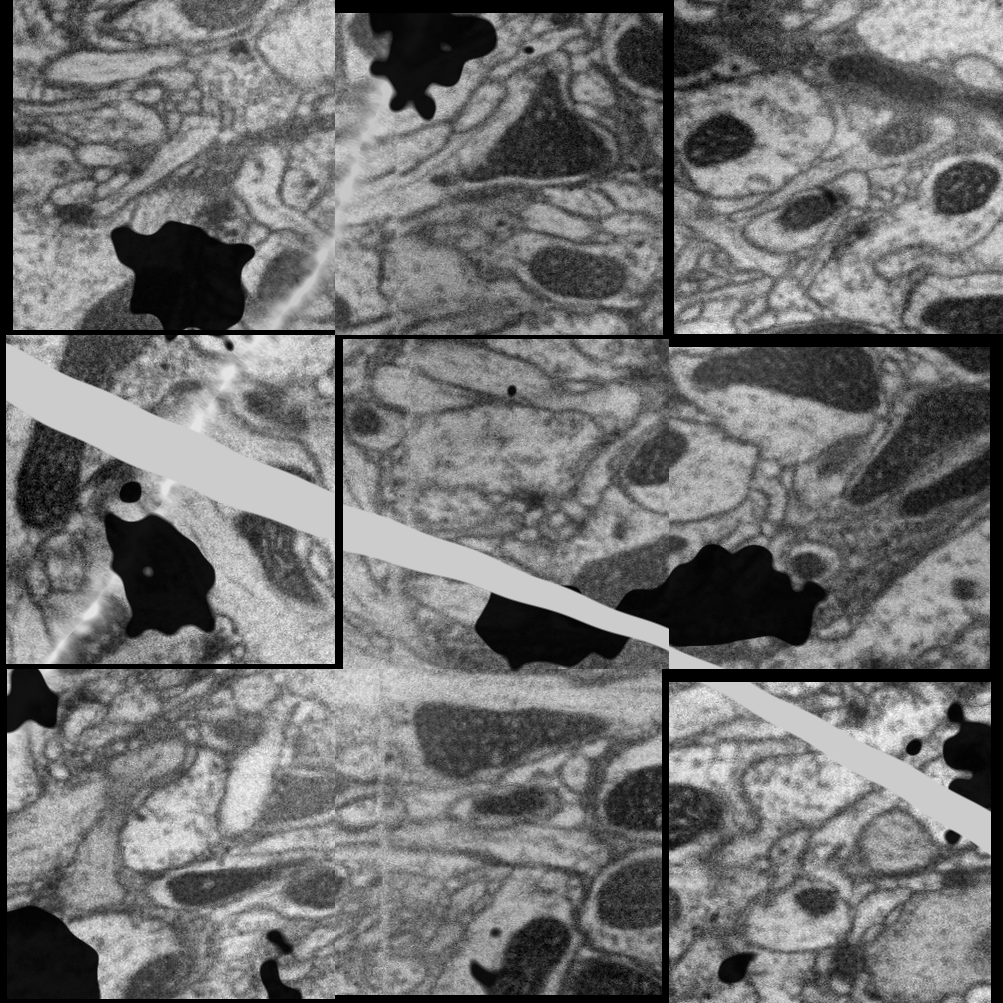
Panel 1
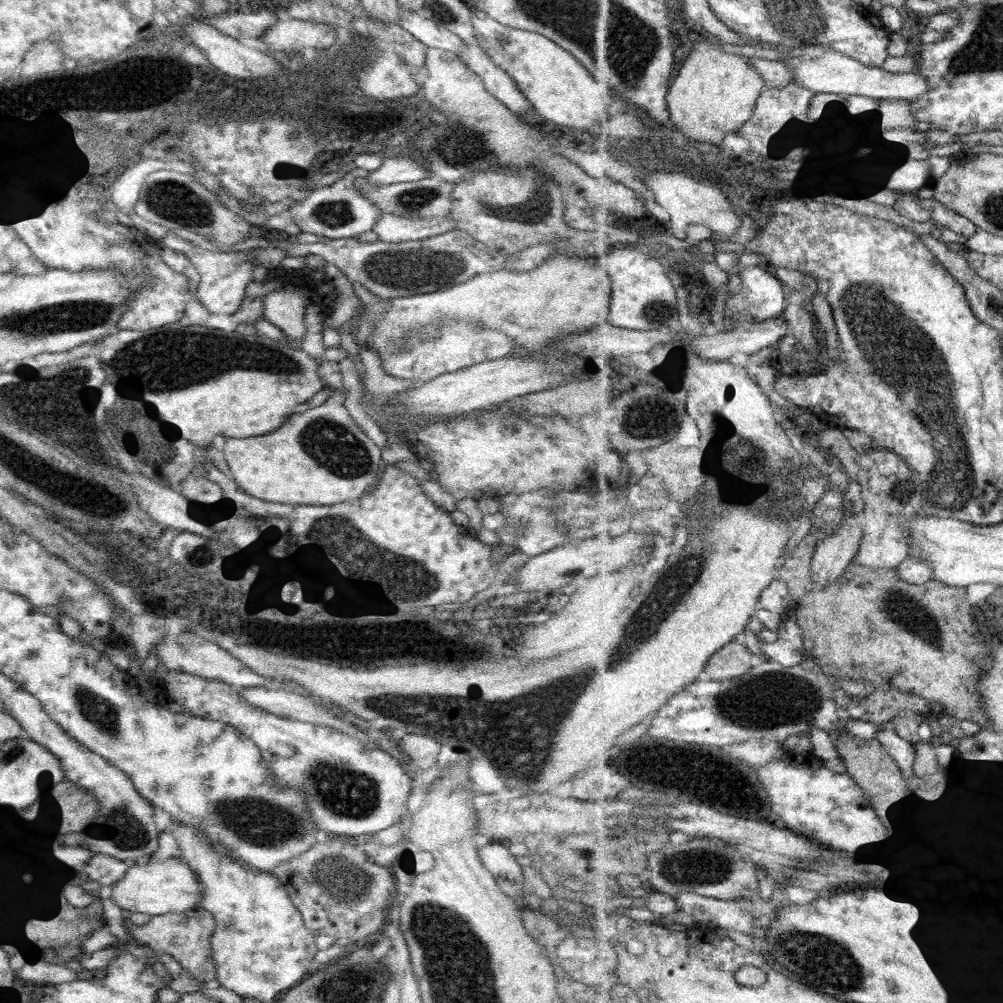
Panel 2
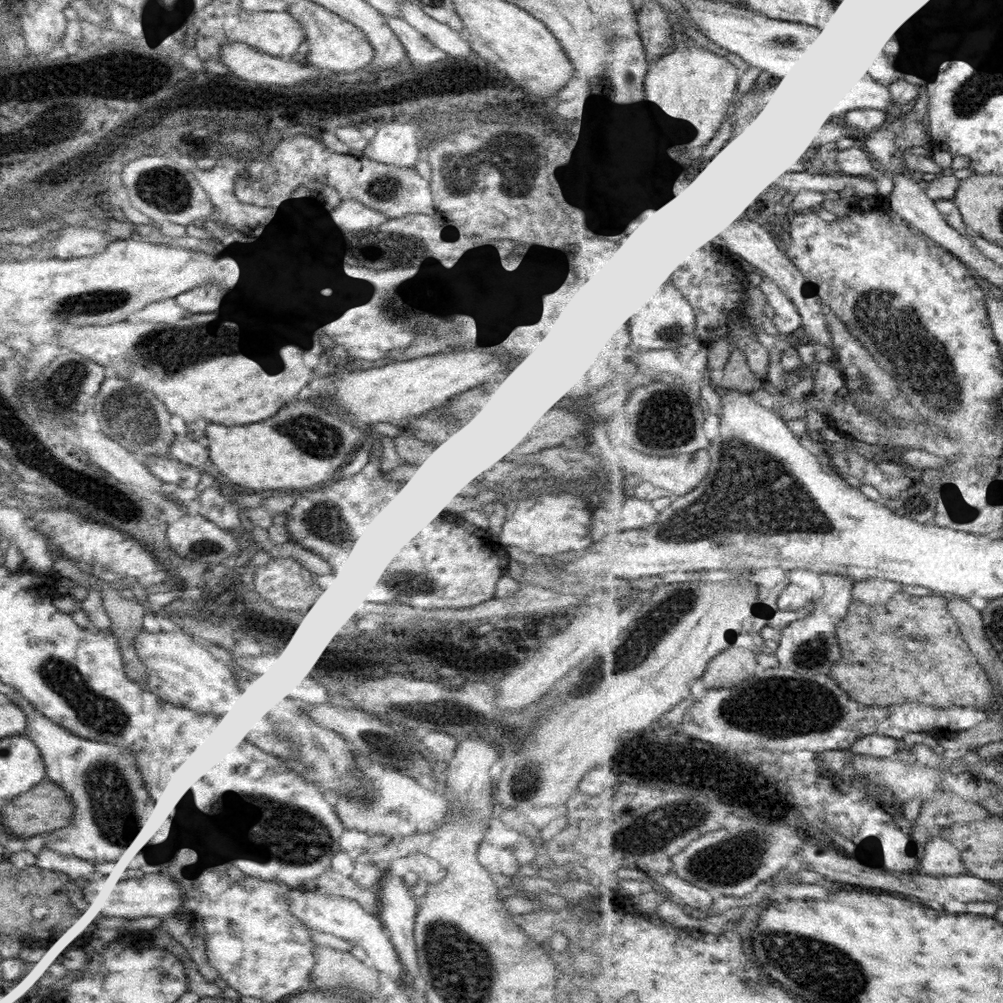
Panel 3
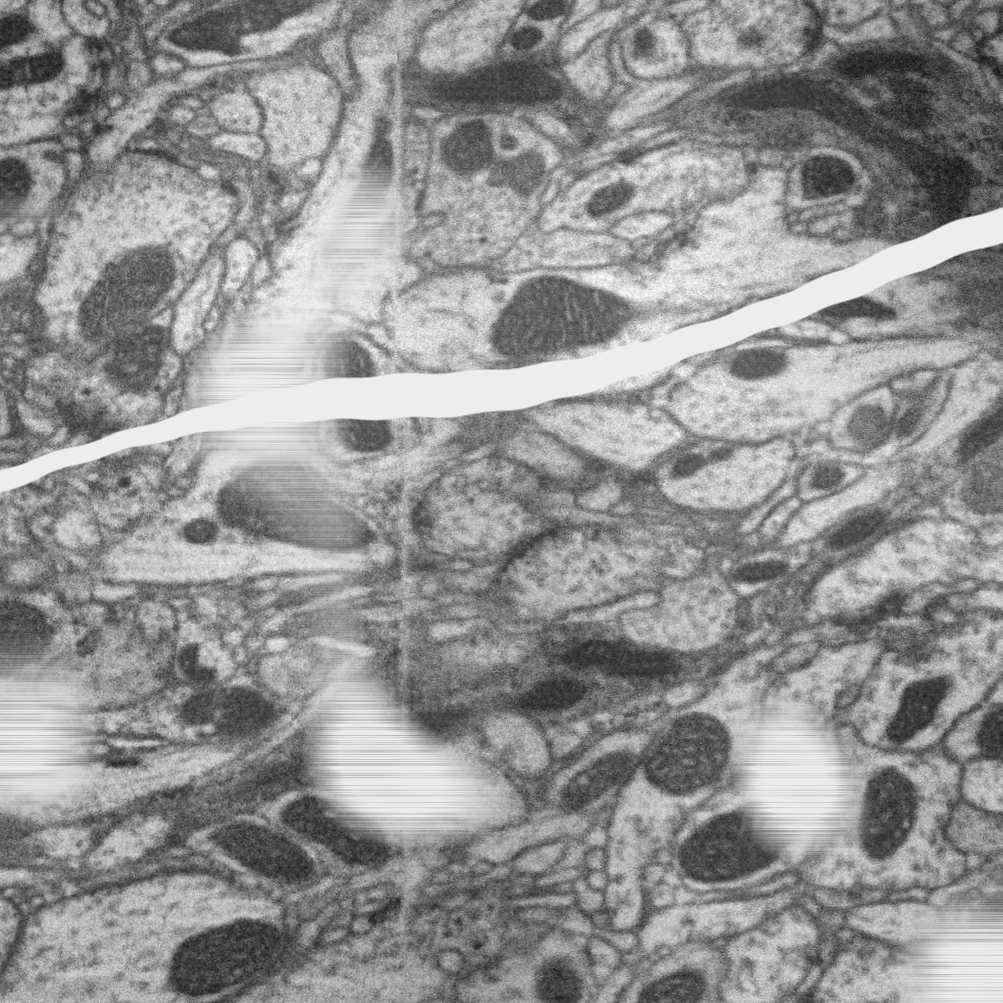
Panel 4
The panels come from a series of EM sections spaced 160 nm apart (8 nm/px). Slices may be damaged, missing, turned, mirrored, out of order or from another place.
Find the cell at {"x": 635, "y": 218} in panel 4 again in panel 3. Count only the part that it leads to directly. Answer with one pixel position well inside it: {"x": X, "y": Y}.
{"x": 351, "y": 217}

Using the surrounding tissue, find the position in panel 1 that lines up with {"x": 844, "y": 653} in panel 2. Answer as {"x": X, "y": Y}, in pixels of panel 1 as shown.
{"x": 149, "y": 680}

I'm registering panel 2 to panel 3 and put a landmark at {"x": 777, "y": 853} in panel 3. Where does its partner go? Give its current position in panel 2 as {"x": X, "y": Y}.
{"x": 765, "y": 843}

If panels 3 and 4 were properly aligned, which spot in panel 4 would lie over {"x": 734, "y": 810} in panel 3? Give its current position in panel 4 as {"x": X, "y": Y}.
{"x": 280, "y": 815}

